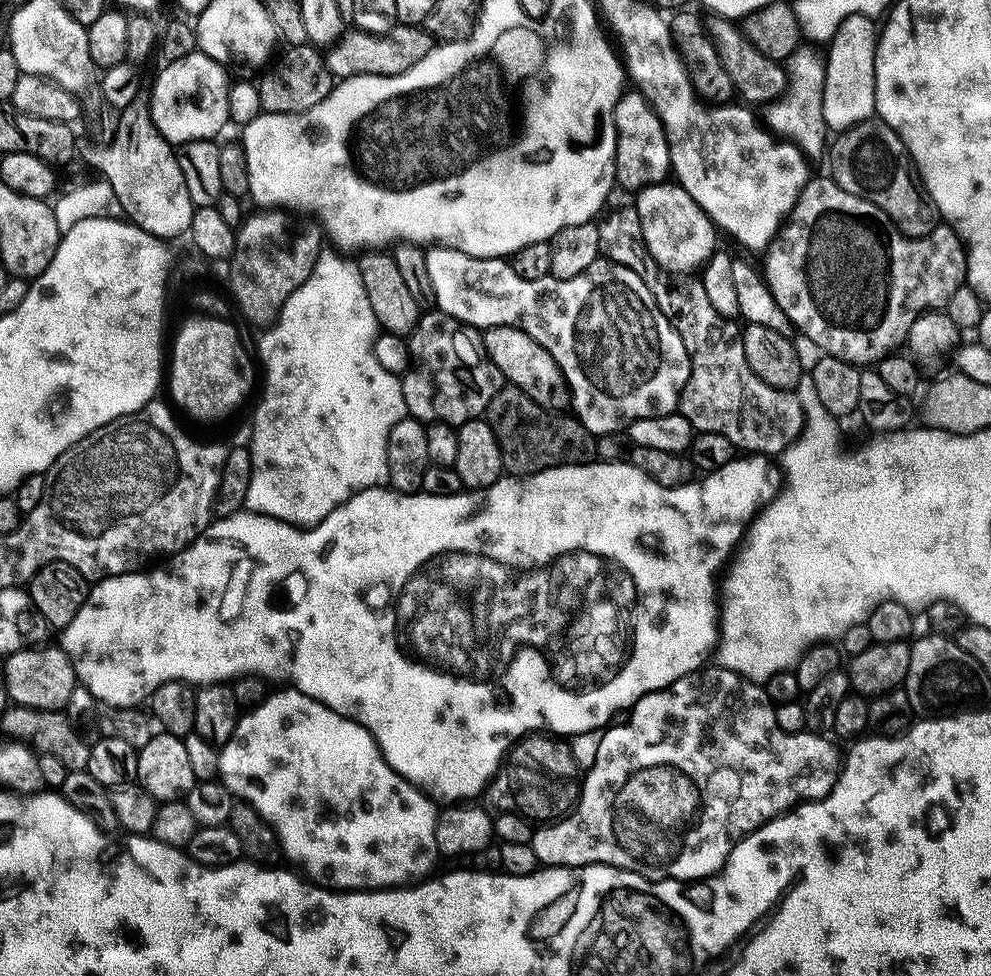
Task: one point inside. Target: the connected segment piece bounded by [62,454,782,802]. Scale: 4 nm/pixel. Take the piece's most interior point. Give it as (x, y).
(253, 595)

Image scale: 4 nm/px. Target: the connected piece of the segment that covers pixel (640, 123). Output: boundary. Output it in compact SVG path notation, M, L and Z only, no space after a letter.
M639 90L625 91L616 113L616 184L619 187L639 190L651 184L663 184L672 172L670 146L664 123L652 104Z

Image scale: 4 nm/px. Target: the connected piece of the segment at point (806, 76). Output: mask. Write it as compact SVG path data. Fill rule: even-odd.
M801 48L786 62L786 70L789 74L789 89L784 99L773 101L767 107L767 127L773 133L799 145L808 159L821 159L830 134L822 114L822 90L825 82L823 61L818 56L816 59L815 54L807 48Z

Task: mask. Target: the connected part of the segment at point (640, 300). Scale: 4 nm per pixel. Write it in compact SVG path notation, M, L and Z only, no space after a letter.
M445 246L429 247L424 257L435 307L477 330L514 326L530 334L558 362L568 383L571 411L593 436L610 436L638 418L658 418L679 409L680 395L692 369L688 351L666 314L658 310L654 294L634 270L601 258L590 262L574 278L560 280L551 275L531 280L514 274L511 263L504 258L478 258Z

